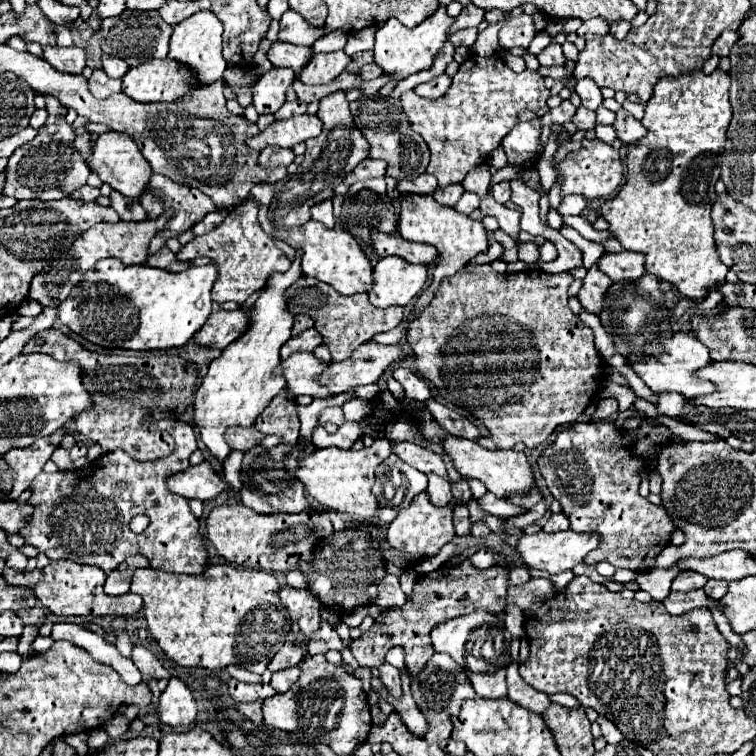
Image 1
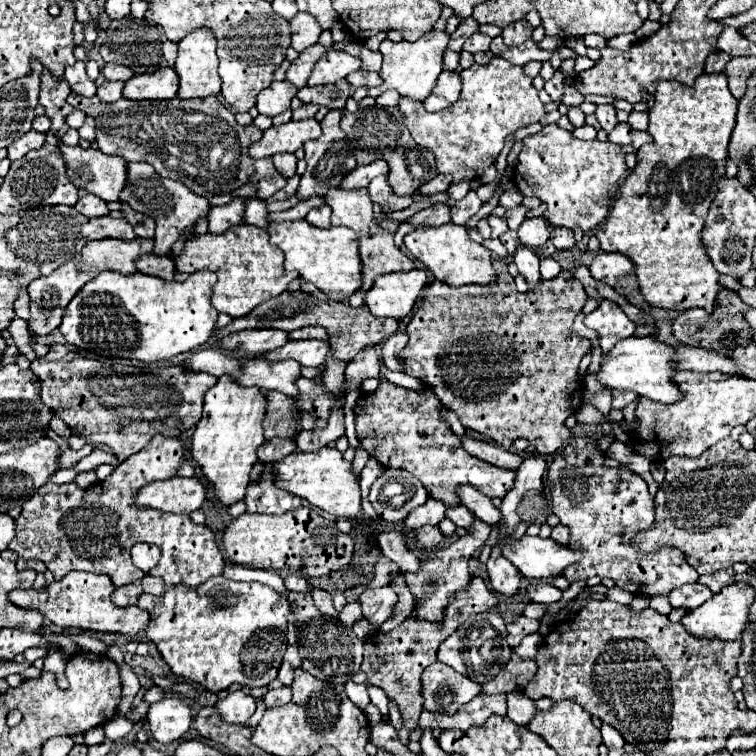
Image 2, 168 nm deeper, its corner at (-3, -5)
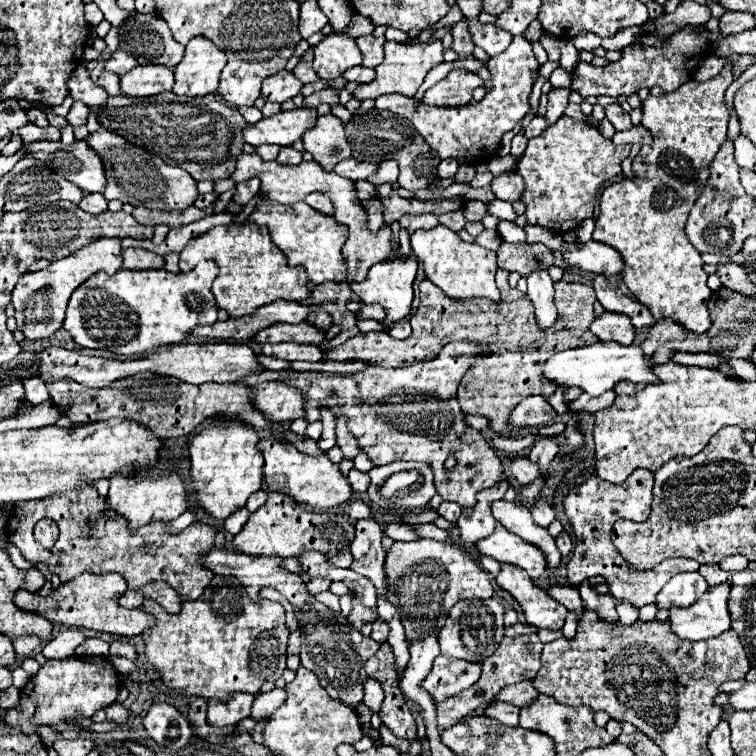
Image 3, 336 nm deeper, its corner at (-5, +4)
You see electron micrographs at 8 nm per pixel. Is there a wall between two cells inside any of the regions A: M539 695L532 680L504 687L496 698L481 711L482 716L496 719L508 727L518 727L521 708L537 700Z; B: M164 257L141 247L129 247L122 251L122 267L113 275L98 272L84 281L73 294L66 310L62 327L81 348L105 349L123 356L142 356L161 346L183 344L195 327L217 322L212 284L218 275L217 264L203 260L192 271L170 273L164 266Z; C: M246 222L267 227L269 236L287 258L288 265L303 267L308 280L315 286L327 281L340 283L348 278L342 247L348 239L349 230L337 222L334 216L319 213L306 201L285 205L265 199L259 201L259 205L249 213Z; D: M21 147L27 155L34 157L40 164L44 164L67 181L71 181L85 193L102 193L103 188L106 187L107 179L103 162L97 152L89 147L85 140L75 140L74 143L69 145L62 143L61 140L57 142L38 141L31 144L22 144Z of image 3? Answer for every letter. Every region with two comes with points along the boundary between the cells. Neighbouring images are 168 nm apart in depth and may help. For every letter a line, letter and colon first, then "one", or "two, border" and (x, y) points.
A: two, border (493, 701), (512, 702), (520, 708)
B: two, border (162, 268), (141, 269), (121, 269)
C: one
D: one

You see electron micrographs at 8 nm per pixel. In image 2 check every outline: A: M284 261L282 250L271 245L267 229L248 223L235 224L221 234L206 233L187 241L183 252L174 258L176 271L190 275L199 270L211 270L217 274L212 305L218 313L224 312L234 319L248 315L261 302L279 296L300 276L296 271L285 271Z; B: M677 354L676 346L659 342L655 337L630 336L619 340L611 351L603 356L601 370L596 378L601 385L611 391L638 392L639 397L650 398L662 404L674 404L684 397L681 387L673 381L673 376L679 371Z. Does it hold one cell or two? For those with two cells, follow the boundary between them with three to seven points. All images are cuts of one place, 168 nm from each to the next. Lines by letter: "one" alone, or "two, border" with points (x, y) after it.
A: one
B: one

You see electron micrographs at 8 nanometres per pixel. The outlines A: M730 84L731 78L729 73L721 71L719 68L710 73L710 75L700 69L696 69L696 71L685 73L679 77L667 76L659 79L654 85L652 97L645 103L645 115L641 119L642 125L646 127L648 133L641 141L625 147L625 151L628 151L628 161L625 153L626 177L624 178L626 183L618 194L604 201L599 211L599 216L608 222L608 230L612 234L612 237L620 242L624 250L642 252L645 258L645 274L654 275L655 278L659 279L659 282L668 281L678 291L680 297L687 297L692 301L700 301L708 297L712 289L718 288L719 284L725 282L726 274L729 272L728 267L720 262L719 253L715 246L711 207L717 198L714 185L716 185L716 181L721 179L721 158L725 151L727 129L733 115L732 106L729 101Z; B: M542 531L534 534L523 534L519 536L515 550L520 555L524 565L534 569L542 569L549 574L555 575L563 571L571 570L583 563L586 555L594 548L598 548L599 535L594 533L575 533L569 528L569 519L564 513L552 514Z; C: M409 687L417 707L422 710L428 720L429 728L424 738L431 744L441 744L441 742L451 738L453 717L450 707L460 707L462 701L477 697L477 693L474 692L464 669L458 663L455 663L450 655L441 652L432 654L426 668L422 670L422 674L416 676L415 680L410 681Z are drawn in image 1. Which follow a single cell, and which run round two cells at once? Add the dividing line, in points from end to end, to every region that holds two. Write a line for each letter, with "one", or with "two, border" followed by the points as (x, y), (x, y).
A: one
B: two, border (569, 528), (555, 532), (542, 530)
C: one

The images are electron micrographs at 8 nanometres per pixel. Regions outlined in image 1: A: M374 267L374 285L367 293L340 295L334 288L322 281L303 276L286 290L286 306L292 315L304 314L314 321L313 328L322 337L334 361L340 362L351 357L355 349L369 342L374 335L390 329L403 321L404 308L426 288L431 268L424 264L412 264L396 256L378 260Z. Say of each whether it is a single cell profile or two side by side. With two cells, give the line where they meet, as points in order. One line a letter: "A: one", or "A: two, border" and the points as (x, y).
A: two, border (367, 293), (368, 299), (375, 306), (384, 308), (386, 306), (399, 305), (402, 308)

